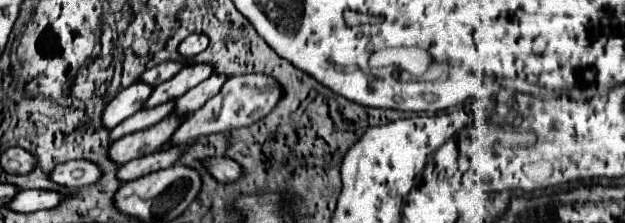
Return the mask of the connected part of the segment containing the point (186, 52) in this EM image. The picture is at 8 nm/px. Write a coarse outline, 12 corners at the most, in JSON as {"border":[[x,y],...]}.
{"border":[[191,34],[179,44],[183,58],[195,58],[209,44],[207,34]]}

